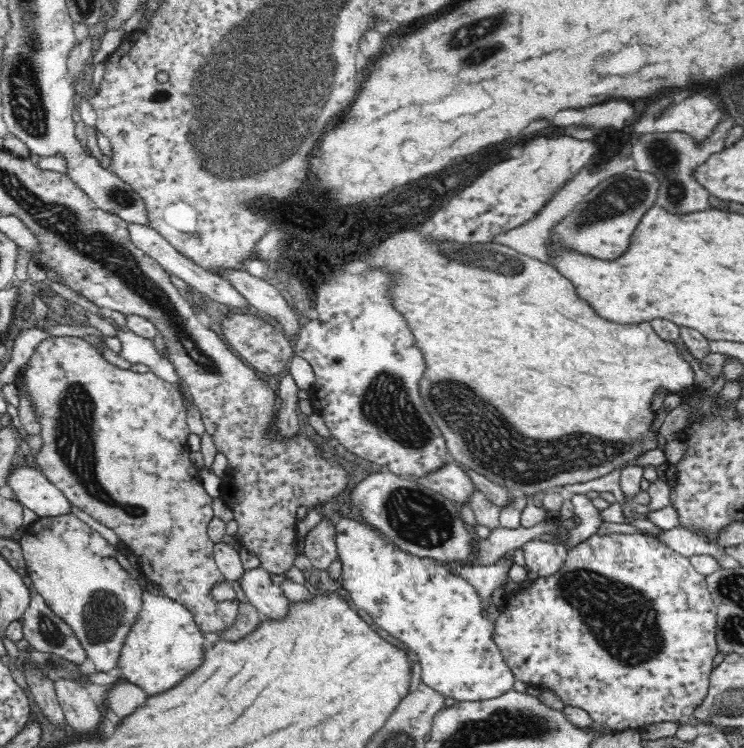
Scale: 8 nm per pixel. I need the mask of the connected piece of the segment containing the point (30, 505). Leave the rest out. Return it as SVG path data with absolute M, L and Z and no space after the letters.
M26 463L12 466L6 482L19 503L40 518L72 514L70 501L63 491L59 491L44 473Z

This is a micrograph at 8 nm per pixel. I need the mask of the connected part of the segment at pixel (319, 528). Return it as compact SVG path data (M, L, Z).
M322 515L321 521L305 537L305 555L318 570L328 570L336 560L335 525Z

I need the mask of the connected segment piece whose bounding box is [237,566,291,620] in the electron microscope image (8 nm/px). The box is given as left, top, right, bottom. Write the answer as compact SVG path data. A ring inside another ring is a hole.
M259 566L245 570L237 582L247 600L264 618L283 620L288 617L291 601L284 595L280 585L272 583L266 569Z

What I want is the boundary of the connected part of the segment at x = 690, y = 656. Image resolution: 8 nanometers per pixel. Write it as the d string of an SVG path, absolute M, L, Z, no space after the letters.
M594 533L580 544L567 549L566 560L556 574L546 578L538 577L534 582L525 582L520 590L506 593L503 599L500 616L495 622L494 641L515 680L553 691L565 705L584 709L595 724L603 725L609 731L643 730L656 722L678 722L682 717L692 717L695 708L703 703L708 693L712 661L718 654L717 609L707 587L706 576L694 568L689 557L671 549L656 536L644 533L598 536Z

